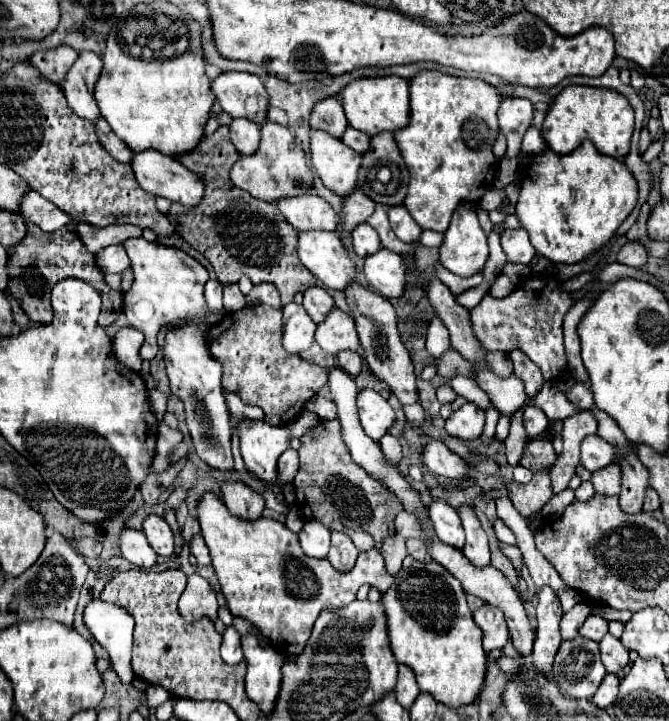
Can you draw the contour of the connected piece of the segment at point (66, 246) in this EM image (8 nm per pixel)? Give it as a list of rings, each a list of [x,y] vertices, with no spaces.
[[[28,224],[26,236],[12,248],[12,254],[8,258],[8,294],[14,296],[22,310],[28,314],[32,322],[40,324],[50,324],[52,320],[52,310],[50,310],[50,290],[58,280],[64,278],[80,278],[84,282],[90,282],[102,296],[102,318],[100,326],[106,328],[110,326],[122,312],[122,292],[112,290],[104,282],[102,270],[96,266],[96,256],[90,254],[76,232],[72,232],[68,226],[62,226],[54,232],[44,232],[34,224]]]

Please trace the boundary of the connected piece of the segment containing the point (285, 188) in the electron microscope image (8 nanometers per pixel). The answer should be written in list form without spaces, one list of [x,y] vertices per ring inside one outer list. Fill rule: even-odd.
[[[264,122],[260,128],[262,140],[260,146],[254,154],[250,156],[240,156],[238,162],[232,166],[230,180],[234,186],[250,192],[254,198],[262,200],[272,200],[276,202],[284,194],[302,194],[308,192],[312,186],[312,170],[306,166],[304,160],[304,150],[292,136],[292,132],[286,126],[280,126],[276,122]]]

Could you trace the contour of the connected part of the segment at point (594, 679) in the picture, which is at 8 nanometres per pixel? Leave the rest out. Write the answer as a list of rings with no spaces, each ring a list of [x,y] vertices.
[[[580,636],[564,640],[558,648],[552,676],[564,694],[590,700],[606,676],[598,642],[582,640]]]

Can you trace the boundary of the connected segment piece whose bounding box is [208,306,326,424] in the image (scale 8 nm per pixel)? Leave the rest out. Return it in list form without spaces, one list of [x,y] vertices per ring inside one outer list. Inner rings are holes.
[[[246,306],[226,314],[208,332],[210,354],[222,362],[222,386],[236,392],[244,404],[260,406],[270,424],[282,424],[296,418],[310,398],[326,384],[326,370],[284,350],[282,346],[282,310],[270,306]]]

